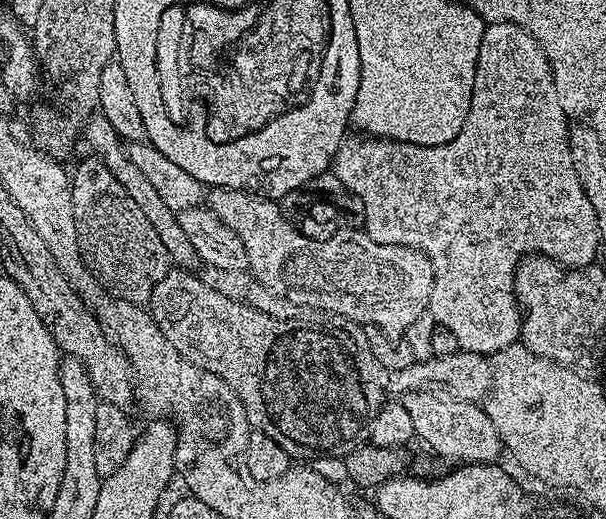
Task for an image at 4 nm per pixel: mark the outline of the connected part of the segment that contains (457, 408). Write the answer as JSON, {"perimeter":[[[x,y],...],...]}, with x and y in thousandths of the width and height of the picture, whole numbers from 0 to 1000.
{"perimeter":[[[677,753],[667,763],[665,775],[673,800],[678,802],[683,840],[690,848],[696,846],[718,875],[743,884],[743,894],[814,892],[827,884],[823,882],[825,877],[830,877],[827,838],[817,827],[810,803],[804,803],[799,782],[785,775],[761,775],[711,753]]]}

